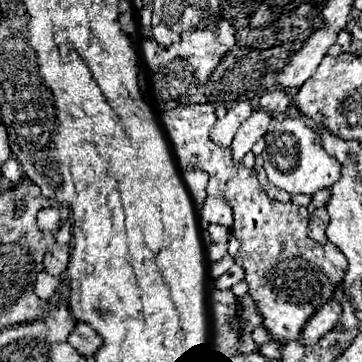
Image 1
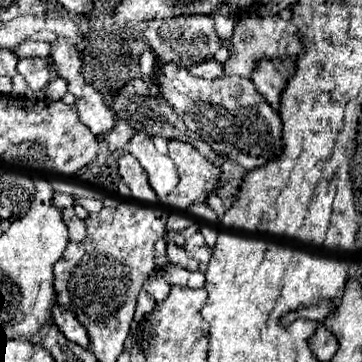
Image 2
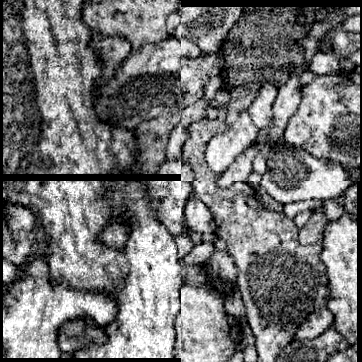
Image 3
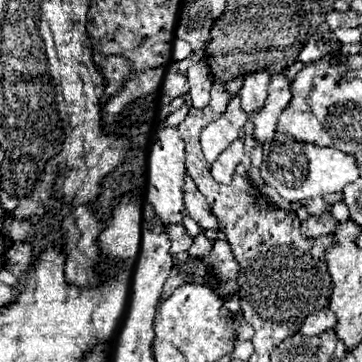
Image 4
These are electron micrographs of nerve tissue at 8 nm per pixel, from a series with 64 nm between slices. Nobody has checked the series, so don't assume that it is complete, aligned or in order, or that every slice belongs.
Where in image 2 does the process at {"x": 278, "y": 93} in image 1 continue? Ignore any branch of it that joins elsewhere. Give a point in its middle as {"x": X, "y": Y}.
{"x": 121, "y": 133}

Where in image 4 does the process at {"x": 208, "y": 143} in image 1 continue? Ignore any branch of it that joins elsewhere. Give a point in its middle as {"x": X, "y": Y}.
{"x": 280, "y": 288}

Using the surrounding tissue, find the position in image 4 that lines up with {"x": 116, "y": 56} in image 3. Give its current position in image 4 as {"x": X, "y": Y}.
{"x": 126, "y": 69}

